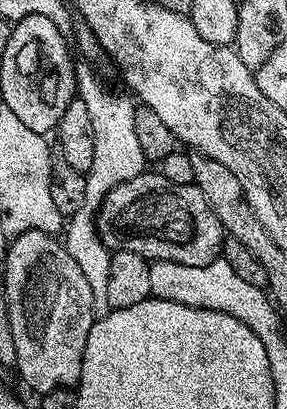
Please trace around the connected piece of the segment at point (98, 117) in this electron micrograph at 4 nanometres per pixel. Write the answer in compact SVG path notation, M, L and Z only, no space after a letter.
M80 63L76 65L76 97L86 103L86 108L90 111L90 121L94 127L94 163L84 174L86 199L82 207L78 207L78 211L74 211L74 215L67 218L62 244L66 251L70 251L70 259L78 263L82 275L86 275L86 283L90 283L93 310L103 315L109 312L106 286L110 279L112 253L104 246L96 229L96 212L100 210L100 204L106 199L106 195L114 191L114 187L145 172L146 162L134 132L136 105L131 96L119 97L114 90L108 89L107 83L90 66Z

